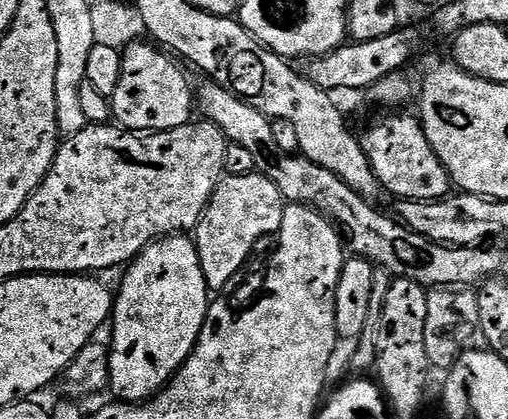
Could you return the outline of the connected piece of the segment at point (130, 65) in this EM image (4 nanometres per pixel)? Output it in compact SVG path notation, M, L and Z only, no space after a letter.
M147 40L131 42L121 51L123 62L120 80L117 82L115 94L109 98L114 121L128 132L158 132L188 125L192 121L191 110L193 114L197 106L197 94L193 86L191 90L191 82L182 70L184 67L166 49Z

